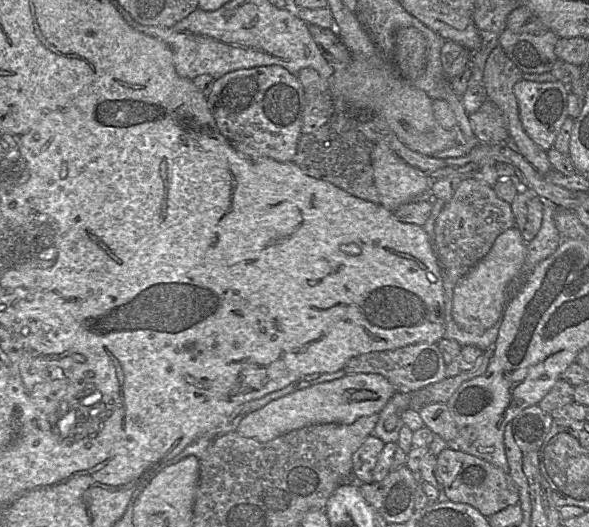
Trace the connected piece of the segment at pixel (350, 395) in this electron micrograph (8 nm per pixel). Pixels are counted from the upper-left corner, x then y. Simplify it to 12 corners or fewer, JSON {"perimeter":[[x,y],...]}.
{"perimeter":[[346,374],[269,402],[236,432],[269,442],[378,414],[380,374]]}

